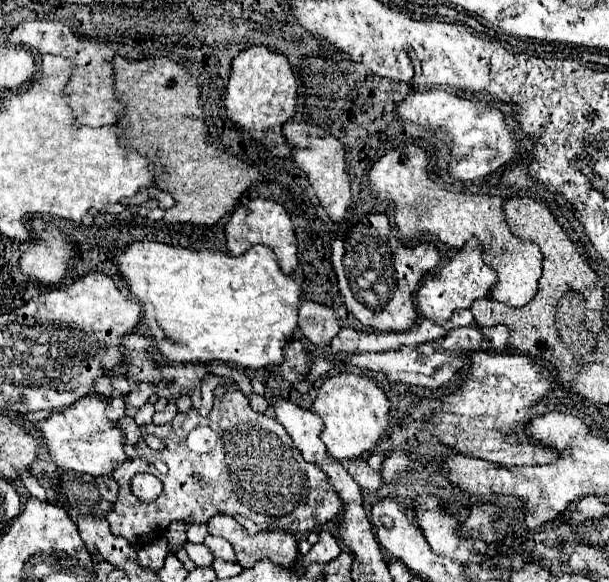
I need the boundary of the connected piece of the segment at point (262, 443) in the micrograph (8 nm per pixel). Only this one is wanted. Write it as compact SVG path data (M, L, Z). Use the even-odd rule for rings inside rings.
M224 385L226 393L222 397L214 399L212 411L208 417L202 417L198 409L190 409L188 413L178 413L170 423L166 425L144 425L140 427L142 435L156 435L166 441L164 451L152 451L144 439L138 441L138 459L124 461L118 469L114 469L112 477L116 479L120 491L118 501L112 511L108 511L106 519L110 523L110 529L114 535L124 537L134 547L146 545L148 541L160 537L170 523L174 521L194 521L194 523L208 523L208 519L216 513L226 513L234 517L250 535L262 531L262 529L284 529L284 531L298 531L308 533L312 529L318 529L332 517L340 515L344 511L342 501L336 497L332 485L328 483L326 475L316 467L306 463L300 457L300 451L294 447L288 431L272 417L266 417L264 413L252 411L248 405L248 399L242 391L230 389L230 385ZM138 471L148 471L162 479L162 495L154 501L140 501L132 489L130 481Z

